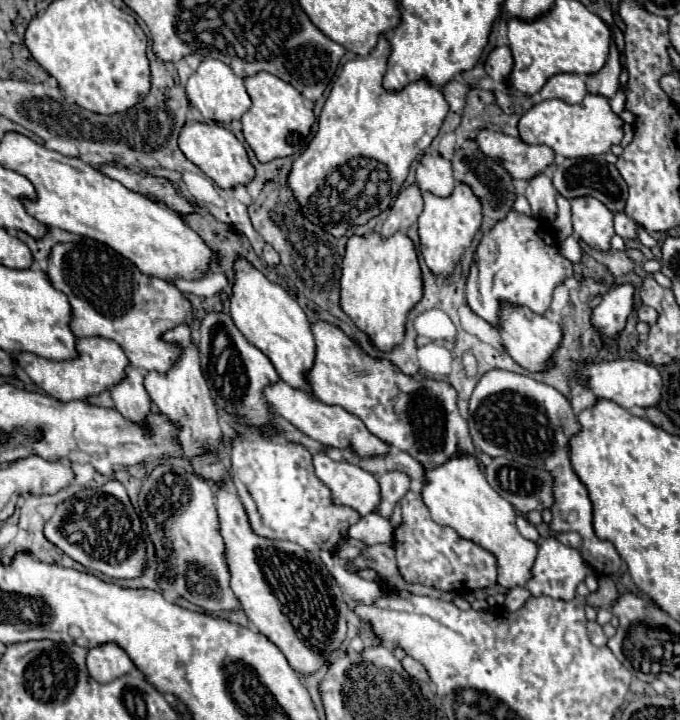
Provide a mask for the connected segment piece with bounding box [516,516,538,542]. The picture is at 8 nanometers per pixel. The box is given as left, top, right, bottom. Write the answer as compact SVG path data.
M518 516L516 518L516 526L518 526L518 530L520 530L520 534L522 536L526 536L526 538L530 538L530 540L538 540L538 530L524 518L524 516Z

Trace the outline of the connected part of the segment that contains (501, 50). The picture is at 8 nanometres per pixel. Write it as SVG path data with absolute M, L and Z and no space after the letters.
M498 46L498 48L494 48L494 50L488 54L488 58L486 58L486 62L484 62L484 70L486 70L486 74L488 74L490 78L502 82L502 80L506 80L506 74L510 74L512 64L514 64L514 62L512 62L510 48L508 48L508 46Z

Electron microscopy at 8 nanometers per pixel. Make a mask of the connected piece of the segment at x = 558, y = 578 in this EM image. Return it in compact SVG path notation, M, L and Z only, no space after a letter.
M546 538L540 548L538 548L538 556L532 568L534 578L526 584L526 588L530 590L532 596L552 596L552 598L560 598L560 600L570 600L576 594L576 586L588 576L592 574L592 568L584 562L580 550L570 548L560 544L556 538Z

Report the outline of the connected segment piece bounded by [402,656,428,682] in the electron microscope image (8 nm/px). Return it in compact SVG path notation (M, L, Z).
M406 656L406 658L402 660L402 666L404 666L404 670L406 670L406 672L408 672L412 678L428 682L428 672L424 670L424 666L422 666L418 660L414 660L414 658Z

